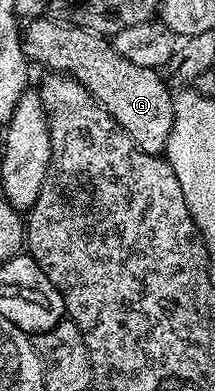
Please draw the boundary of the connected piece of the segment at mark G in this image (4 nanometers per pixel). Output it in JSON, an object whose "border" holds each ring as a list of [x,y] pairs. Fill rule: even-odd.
{"border":[[[34,18],[27,24],[30,25],[25,25],[22,49],[35,65],[47,64],[47,69],[80,81],[140,148],[151,154],[165,153],[172,134],[174,96],[155,69],[136,66],[136,62],[121,56],[105,35],[73,22]]]}

